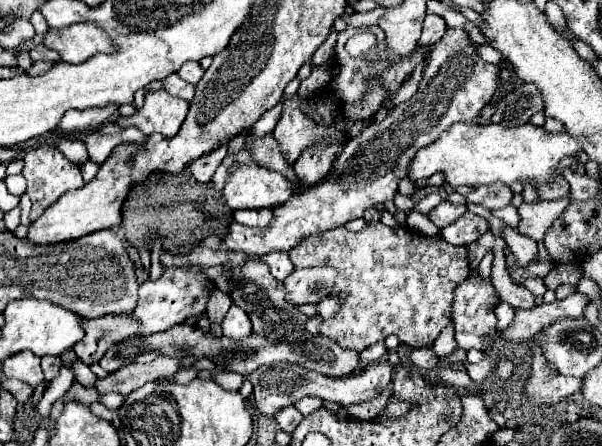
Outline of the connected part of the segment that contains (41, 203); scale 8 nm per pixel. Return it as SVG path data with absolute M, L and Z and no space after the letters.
M42 145L30 153L24 155L24 171L22 175L26 177L28 181L28 187L26 187L26 193L32 201L32 209L30 209L30 221L36 221L52 203L56 203L66 191L72 191L72 189L80 189L84 185L82 181L82 173L80 173L80 167L72 161L68 161L58 149L50 147L50 145Z

